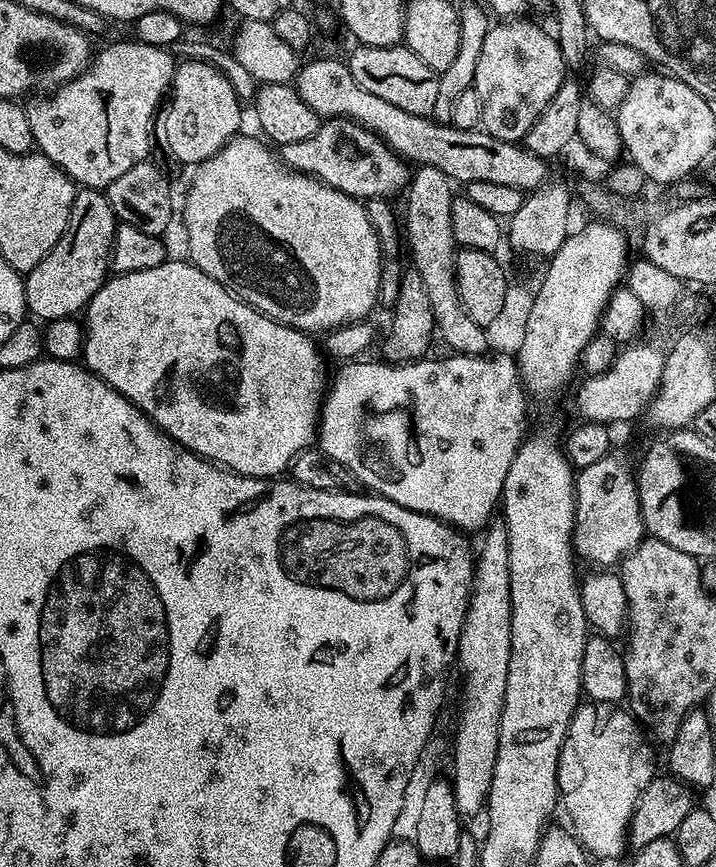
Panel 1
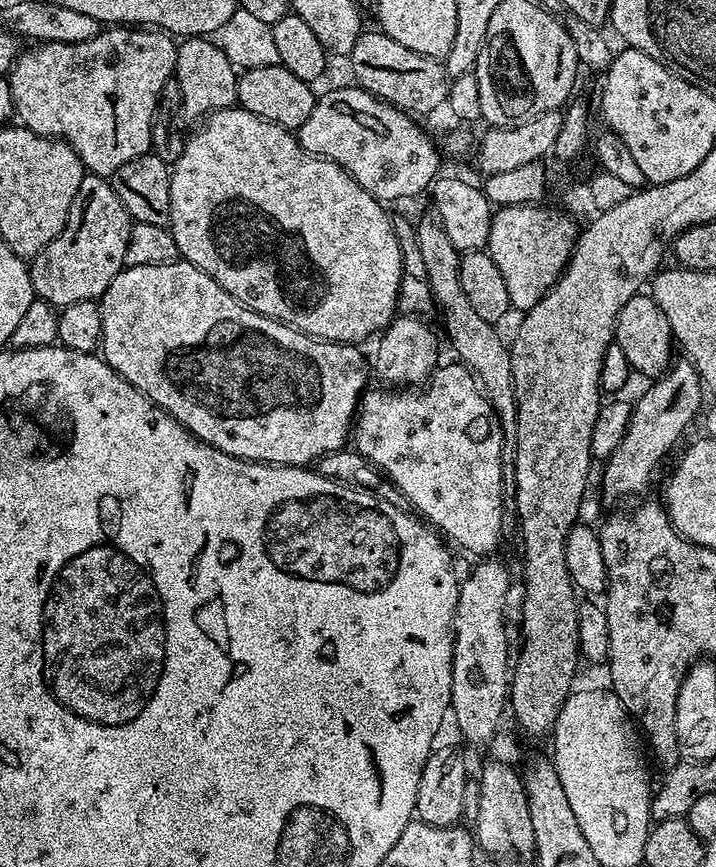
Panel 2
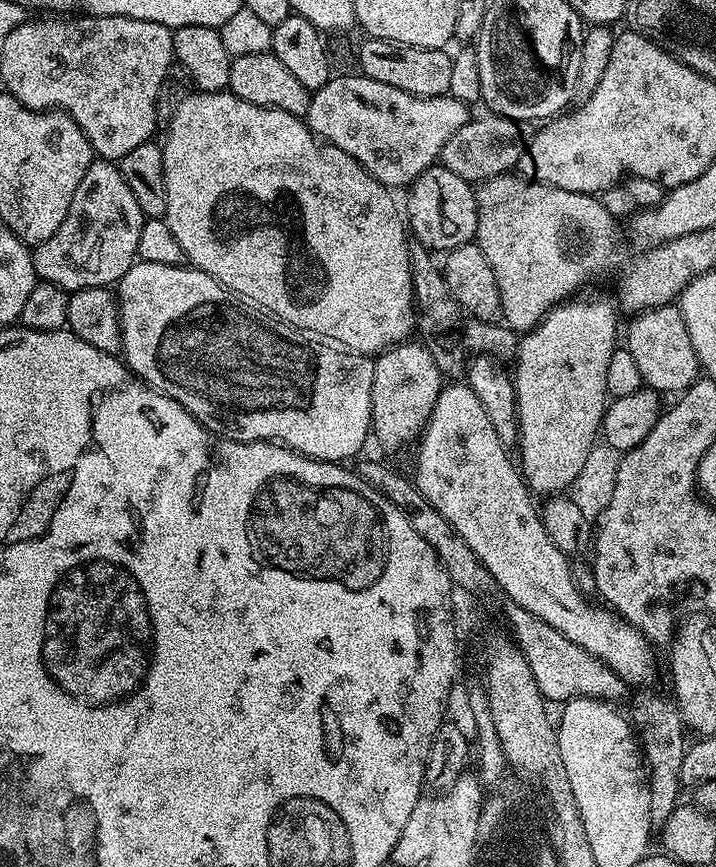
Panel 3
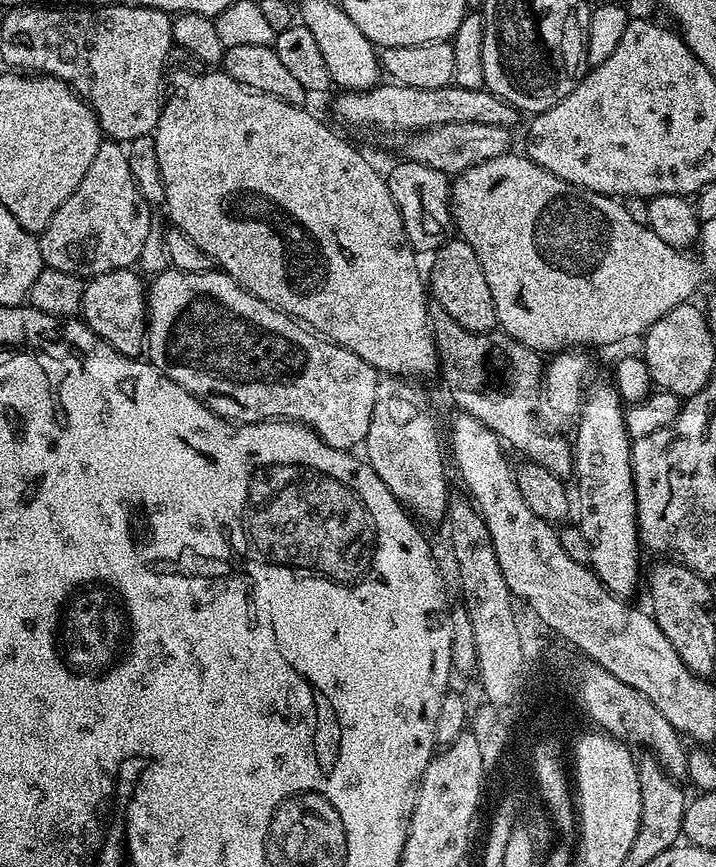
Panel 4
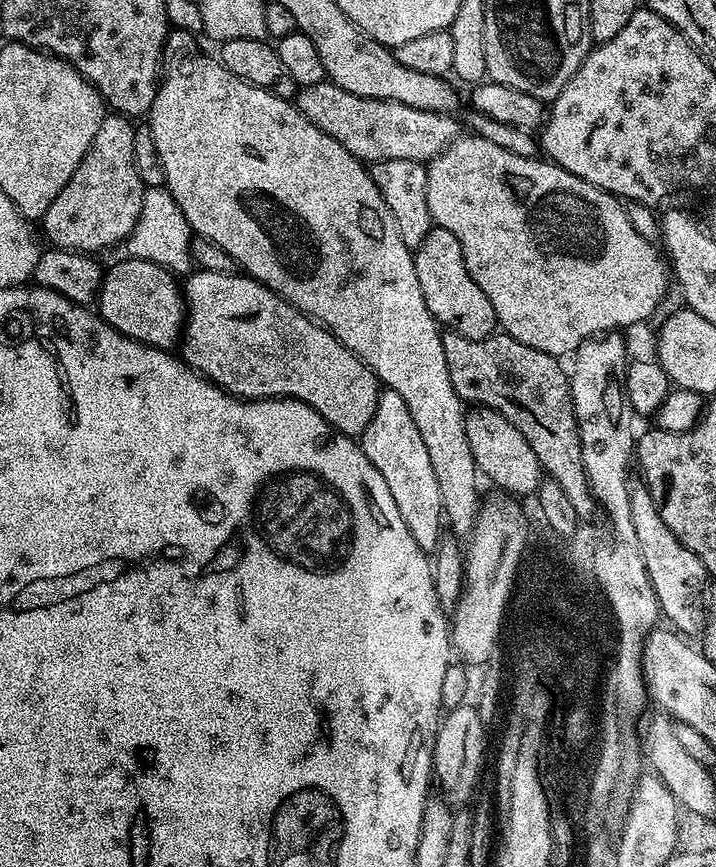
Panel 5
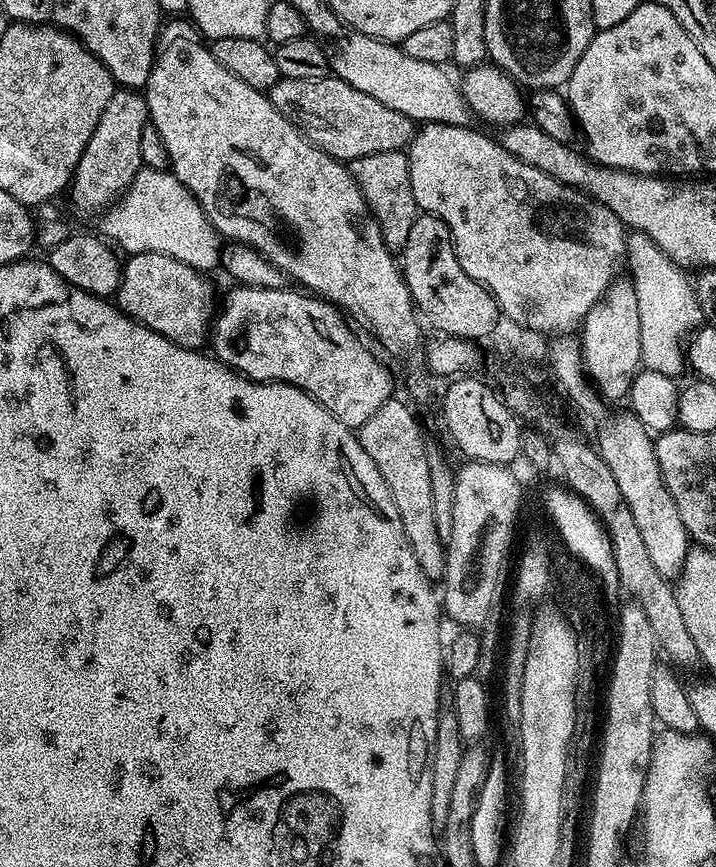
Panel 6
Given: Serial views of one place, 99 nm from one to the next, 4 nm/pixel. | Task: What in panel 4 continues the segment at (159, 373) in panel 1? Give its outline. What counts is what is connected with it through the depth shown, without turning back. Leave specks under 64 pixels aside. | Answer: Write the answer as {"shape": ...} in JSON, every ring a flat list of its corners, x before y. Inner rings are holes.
{"shape":[[169,267,163,272,155,273,153,284,149,283,146,288,148,297,148,330,146,333,146,359,153,364,163,376,178,382,182,390,194,394,215,416,221,416,223,420,233,425,257,424,263,420,294,420,297,424,304,424,313,430,326,442,335,448,352,450,363,445,366,434,370,430,370,414,374,414,374,394,376,393,376,381,378,373,371,368,358,354,346,350,342,346,324,339,323,336,312,331,311,328,293,320,284,312,279,312,274,306,262,302,254,294,247,292,234,278,219,270,207,272,179,272,176,268]]}

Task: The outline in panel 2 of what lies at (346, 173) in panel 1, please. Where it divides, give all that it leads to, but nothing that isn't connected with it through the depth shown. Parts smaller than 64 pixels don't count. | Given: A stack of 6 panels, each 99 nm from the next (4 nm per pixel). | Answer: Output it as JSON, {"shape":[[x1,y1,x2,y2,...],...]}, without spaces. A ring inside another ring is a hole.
{"shape":[[351,87,332,88,329,92,321,91,317,95,314,110,310,110,310,118,306,118,306,122,302,122,298,129,300,146,310,154,324,156,342,166,352,175,354,182,358,182,358,186,362,186,362,190,369,192,375,200,408,200,419,192,427,193,441,171,440,152,435,142,415,124,417,121,409,113,380,100,364,88]]}

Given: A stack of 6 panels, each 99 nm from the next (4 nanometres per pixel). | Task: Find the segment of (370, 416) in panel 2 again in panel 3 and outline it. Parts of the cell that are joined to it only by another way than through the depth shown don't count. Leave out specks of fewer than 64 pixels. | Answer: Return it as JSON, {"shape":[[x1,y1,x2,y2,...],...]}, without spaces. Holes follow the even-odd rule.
{"shape":[[445,383,438,394,438,402,434,402,434,410,428,415,428,424,424,427,424,431,418,437,416,448,416,476,414,475,414,483,416,489,422,493,425,500,430,502,430,506,434,506,438,510,438,514,442,514,442,518,446,518,446,522,450,522,450,526,454,526,454,530,466,542,466,546,470,546,470,550,474,550,474,554,478,554,478,558,482,562,482,566,486,566,486,570,490,570,490,574,494,578,496,585,500,587,501,593,508,596,514,602,518,602,518,606,522,606,522,610,530,610,530,614,534,614,538,618,542,618,542,622,546,622,550,626,554,626,554,630,558,630,564,637,569,638,570,642,580,646,590,654,598,657,608,668,614,670,618,674,621,681,633,688,647,687,655,674,656,662,654,660,655,652,651,644,645,639,637,628,630,626,630,622,626,622,616,612,612,611,607,606,601,606,599,603,594,603,591,599,585,598,578,592,574,582,571,581,569,572,570,560,565,556,562,550,558,550,558,546,554,546,554,542,550,542,550,534,546,534,546,526,540,521,540,513,537,505,532,505,534,501,533,493,530,491,527,484,524,483,523,475,512,460,508,457,509,449,498,438,497,432,494,430,494,425,491,424,490,418,486,415,486,410,482,410,482,402,478,402,478,398,474,398,474,390,470,390,467,383,452,384]]}

